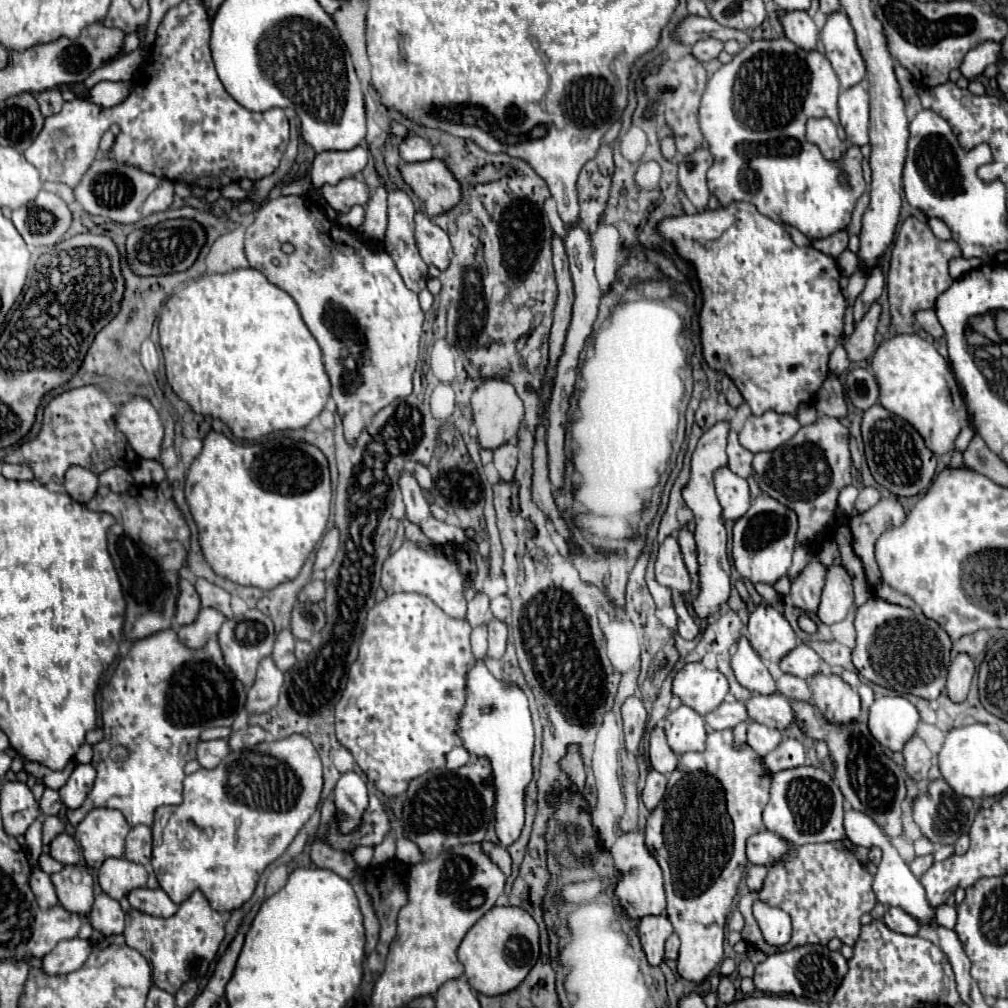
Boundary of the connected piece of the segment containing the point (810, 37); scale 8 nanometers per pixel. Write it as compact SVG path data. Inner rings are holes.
M780 12L778 20L784 28L784 34L788 40L798 44L804 50L814 50L818 44L818 34L820 30L812 22L812 18L806 12Z

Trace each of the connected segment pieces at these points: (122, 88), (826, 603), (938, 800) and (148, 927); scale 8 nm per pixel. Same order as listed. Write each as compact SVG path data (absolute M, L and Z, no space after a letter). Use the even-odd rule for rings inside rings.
M100 82L92 90L78 94L80 96L92 96L92 104L100 104L100 108L110 108L120 104L128 96L128 84L126 82Z
M830 566L826 574L826 586L822 590L822 600L818 606L818 618L824 624L836 624L844 620L854 604L852 578L842 566Z
M944 778L932 780L926 794L918 794L912 804L912 820L922 830L922 834L934 844L954 844L964 832L970 830L976 814L976 806L970 798L956 796Z
M196 890L170 918L154 918L138 910L130 910L126 914L124 938L130 948L138 950L152 964L154 986L176 994L182 984L188 980L200 980L208 972L208 966L216 958L218 946L224 940L224 920L210 908L204 894Z

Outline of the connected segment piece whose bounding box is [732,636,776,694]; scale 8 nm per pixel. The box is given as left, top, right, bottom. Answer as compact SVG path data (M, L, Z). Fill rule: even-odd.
M740 636L736 654L732 656L732 670L736 674L736 680L744 688L758 692L758 694L774 694L776 692L774 678L770 676L768 668L764 666L764 662L752 650L750 642L744 636Z

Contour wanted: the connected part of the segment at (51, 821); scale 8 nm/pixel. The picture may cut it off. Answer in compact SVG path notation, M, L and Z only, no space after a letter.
M46 816L44 818L44 828L42 828L42 836L44 836L42 842L44 844L50 844L50 840L56 838L58 834L62 834L62 832L64 832L64 824L58 816Z

